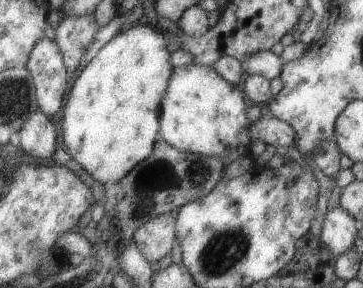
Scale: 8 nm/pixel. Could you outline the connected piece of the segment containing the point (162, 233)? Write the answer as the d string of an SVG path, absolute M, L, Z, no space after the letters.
M173 213L162 214L143 223L132 236L137 250L152 264L171 252L175 240Z

